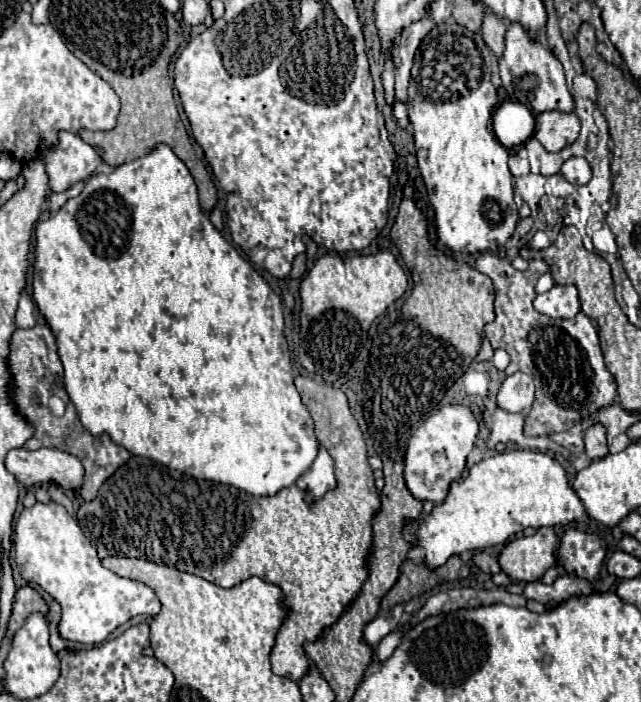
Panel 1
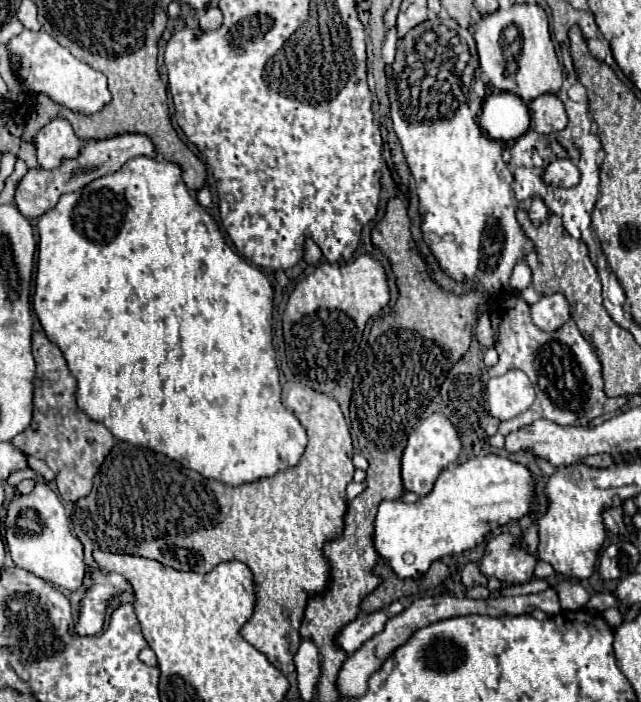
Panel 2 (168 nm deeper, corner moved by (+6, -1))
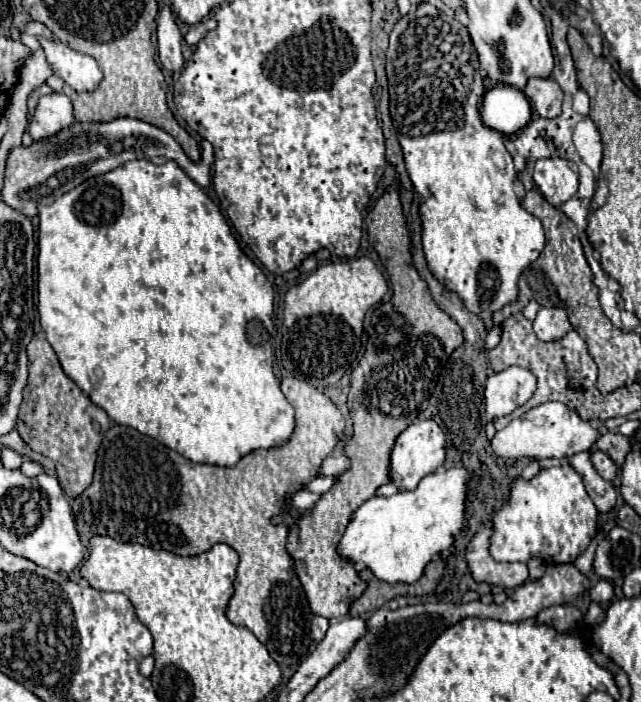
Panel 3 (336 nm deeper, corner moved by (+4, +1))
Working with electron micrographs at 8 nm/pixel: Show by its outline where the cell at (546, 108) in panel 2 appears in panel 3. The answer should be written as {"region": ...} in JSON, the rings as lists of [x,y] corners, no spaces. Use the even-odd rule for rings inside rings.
{"region":[[[529,79],[523,93],[539,117],[555,119],[561,115],[563,91],[553,79]]]}

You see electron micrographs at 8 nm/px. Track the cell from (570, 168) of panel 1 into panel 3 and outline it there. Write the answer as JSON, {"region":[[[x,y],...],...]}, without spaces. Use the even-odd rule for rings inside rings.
{"region":[[[539,159],[535,163],[533,179],[541,195],[555,207],[565,203],[577,193],[577,171],[571,167],[567,159]]]}

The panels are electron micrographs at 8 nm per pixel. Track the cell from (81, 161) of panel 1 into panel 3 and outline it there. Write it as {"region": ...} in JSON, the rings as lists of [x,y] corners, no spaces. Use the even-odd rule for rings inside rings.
{"region":[[[45,95],[39,99],[35,115],[29,117],[29,135],[33,137],[33,141],[47,139],[51,135],[57,135],[63,127],[71,127],[73,119],[73,105],[67,95]]]}

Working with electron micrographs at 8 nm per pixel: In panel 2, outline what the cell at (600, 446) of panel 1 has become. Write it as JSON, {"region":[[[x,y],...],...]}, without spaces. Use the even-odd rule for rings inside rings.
{"region":[[[599,453],[599,455],[593,455],[593,457],[585,457],[585,459],[583,459],[583,463],[585,463],[585,465],[589,465],[589,467],[605,469],[605,467],[609,467],[609,465],[613,463],[613,457],[611,457],[609,453]]]}

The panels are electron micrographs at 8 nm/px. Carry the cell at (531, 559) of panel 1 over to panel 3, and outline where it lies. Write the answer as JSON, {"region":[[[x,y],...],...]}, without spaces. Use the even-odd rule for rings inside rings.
{"region":[[[491,525],[479,529],[467,545],[465,561],[475,581],[485,581],[489,585],[499,585],[503,589],[515,589],[529,579],[525,563],[497,563],[489,555],[491,545]]]}

